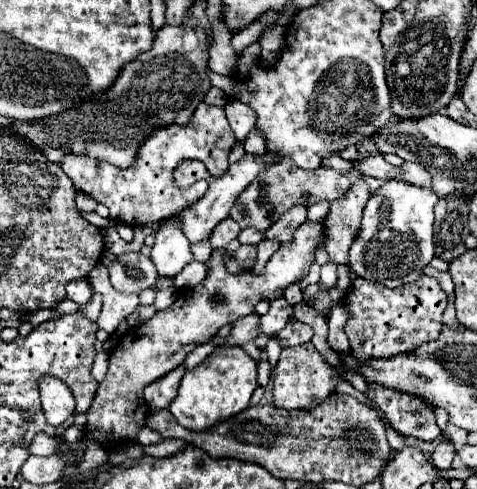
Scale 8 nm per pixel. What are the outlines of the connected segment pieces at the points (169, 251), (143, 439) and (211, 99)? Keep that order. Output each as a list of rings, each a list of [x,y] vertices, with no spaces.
[[[167,219],[157,231],[155,245],[151,249],[151,261],[155,263],[159,277],[177,277],[191,259],[189,241],[181,231],[179,219]]]
[[[143,427],[143,429],[139,431],[137,441],[139,441],[141,445],[153,445],[153,443],[159,443],[159,441],[161,441],[161,437],[159,437],[159,433],[151,431],[149,427]]]
[[[211,87],[204,97],[204,102],[209,105],[223,107],[228,102],[228,100],[226,94],[222,90],[216,87]]]

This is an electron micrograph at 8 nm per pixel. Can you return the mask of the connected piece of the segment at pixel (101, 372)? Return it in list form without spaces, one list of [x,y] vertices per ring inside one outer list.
[[[99,352],[95,356],[93,365],[92,365],[92,375],[97,383],[101,383],[105,378],[109,366],[109,355],[105,352]]]

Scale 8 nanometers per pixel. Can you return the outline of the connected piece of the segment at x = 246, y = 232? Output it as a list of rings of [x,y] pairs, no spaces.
[[[243,229],[243,231],[241,231],[241,235],[239,235],[239,243],[257,247],[257,245],[263,241],[261,237],[263,237],[263,233],[259,233],[257,229]]]

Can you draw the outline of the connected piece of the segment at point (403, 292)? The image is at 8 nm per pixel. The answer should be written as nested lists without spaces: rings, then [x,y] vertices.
[[[427,275],[395,289],[365,279],[353,279],[341,305],[349,311],[345,333],[351,343],[351,353],[359,363],[365,363],[369,359],[408,354],[427,341],[435,341],[443,329],[441,317],[447,307],[447,293],[437,279]]]

